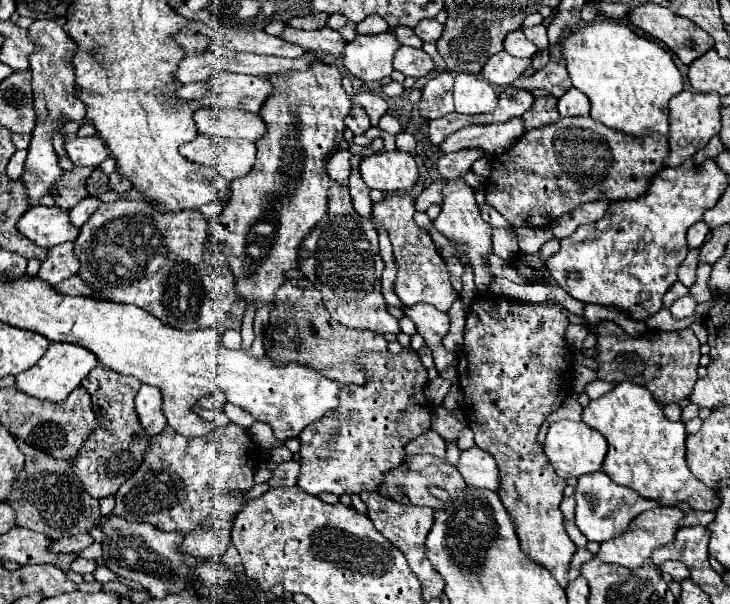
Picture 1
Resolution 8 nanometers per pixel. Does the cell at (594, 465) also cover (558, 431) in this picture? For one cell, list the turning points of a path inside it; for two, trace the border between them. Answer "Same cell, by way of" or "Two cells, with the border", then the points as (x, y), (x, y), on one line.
Same cell, by way of (591, 467)

